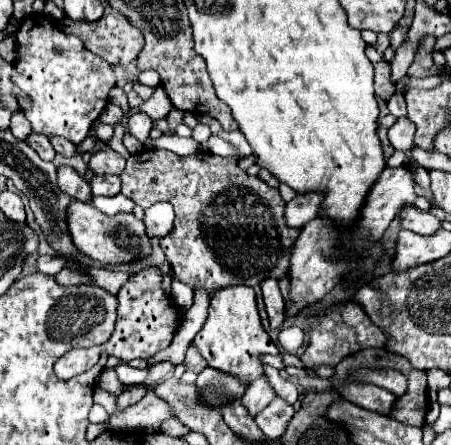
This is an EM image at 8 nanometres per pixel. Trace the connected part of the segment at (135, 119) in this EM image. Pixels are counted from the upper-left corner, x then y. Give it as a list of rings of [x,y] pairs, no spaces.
[[[133,112],[129,116],[129,128],[131,128],[131,134],[135,138],[139,138],[141,142],[145,142],[149,138],[151,128],[153,128],[153,120],[147,114],[143,114],[143,112]]]

